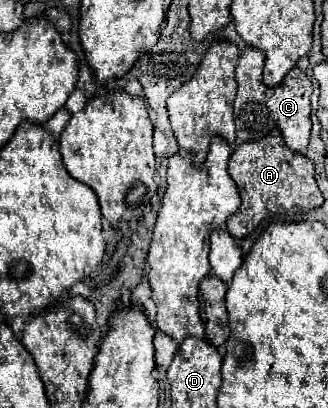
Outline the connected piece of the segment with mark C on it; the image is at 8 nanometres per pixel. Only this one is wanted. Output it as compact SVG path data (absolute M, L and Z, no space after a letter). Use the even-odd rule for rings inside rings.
M246 48L240 54L240 62L236 66L236 82L238 82L238 94L234 100L234 120L236 120L236 144L248 142L248 140L260 140L264 138L272 128L280 128L282 136L290 150L304 152L308 146L312 122L310 122L310 94L312 94L312 82L310 78L294 66L284 80L268 88L262 82L262 68L264 68L264 52L258 48Z

